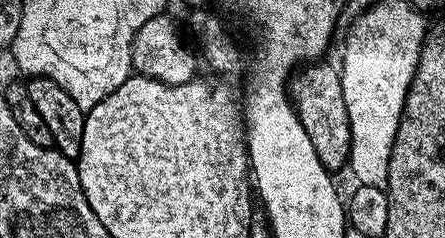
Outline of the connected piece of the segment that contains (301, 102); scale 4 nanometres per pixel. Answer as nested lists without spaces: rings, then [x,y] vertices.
[[[314,61],[292,72],[287,83],[290,99],[297,110],[303,129],[307,129],[307,137],[311,137],[311,145],[315,145],[315,153],[319,153],[319,161],[329,172],[345,171],[351,153],[351,121],[347,117],[347,101],[343,101],[343,85],[341,72],[326,61]]]

